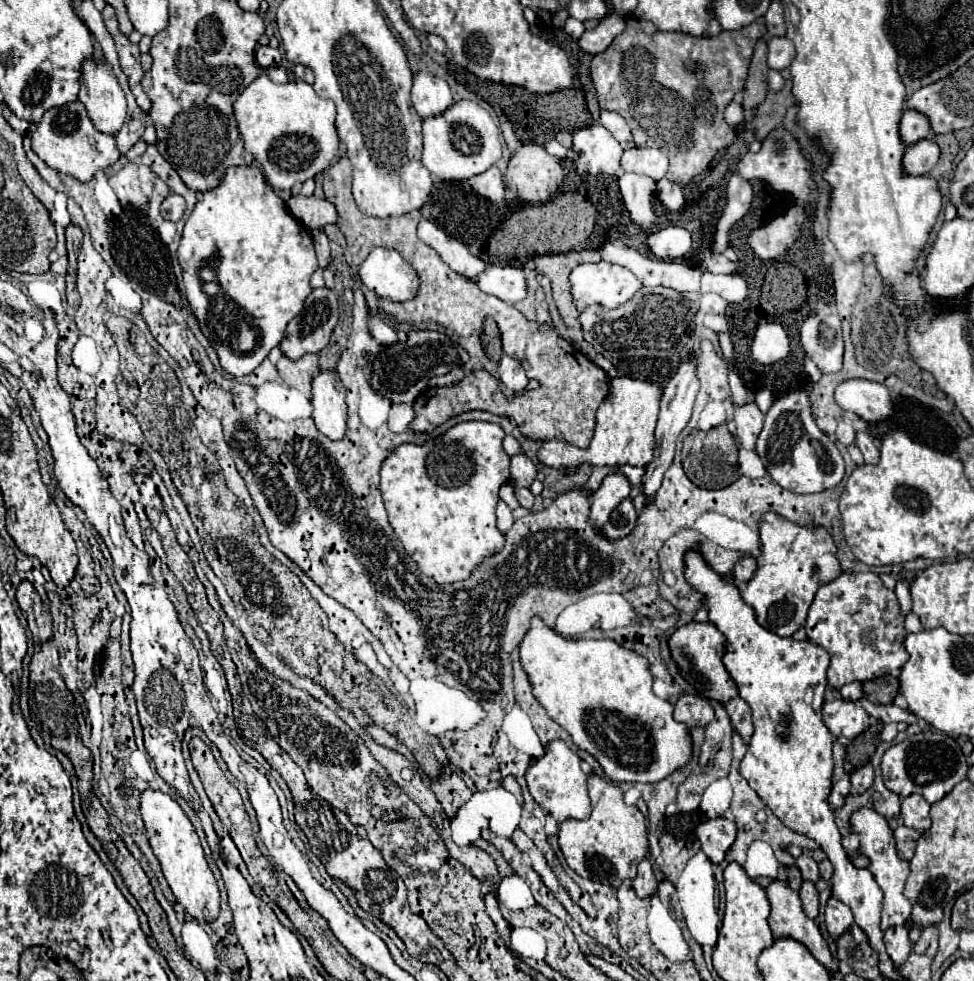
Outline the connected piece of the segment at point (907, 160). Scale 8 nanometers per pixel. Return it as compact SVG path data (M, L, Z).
M929 139L909 145L903 157L903 169L909 175L927 175L939 159L939 147Z

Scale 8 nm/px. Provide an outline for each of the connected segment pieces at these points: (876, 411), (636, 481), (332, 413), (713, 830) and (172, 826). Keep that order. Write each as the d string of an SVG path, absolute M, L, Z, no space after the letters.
M847 379L837 385L835 401L865 421L881 421L893 413L893 401L887 387L867 379Z
M621 465L617 467L619 473L625 473L625 479L631 483L631 485L641 485L641 477L643 477L643 471L645 469L639 469L639 467L631 467L631 465Z
M321 371L313 377L313 421L317 429L331 441L347 435L347 403L345 389L335 371Z
M711 819L697 827L697 839L703 847L703 853L717 865L727 857L733 841L737 837L737 825L729 819Z
M145 789L141 793L139 807L141 807L141 815L145 821L151 849L161 863L163 875L165 875L173 895L185 907L185 911L191 917L195 917L197 921L201 921L201 923L215 921L219 915L219 889L217 889L217 881L207 865L207 859L205 859L203 847L199 843L193 823L189 821L185 811L179 807L179 803L163 791Z

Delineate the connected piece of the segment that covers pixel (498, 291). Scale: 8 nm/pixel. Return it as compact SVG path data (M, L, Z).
M487 265L485 273L479 273L473 281L483 293L495 295L505 303L517 303L527 295L525 275L521 267Z

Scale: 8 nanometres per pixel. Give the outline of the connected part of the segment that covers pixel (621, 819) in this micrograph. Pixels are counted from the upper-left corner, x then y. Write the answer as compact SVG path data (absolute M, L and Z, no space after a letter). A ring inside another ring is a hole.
M589 773L587 789L591 797L591 815L585 821L567 819L559 823L559 847L567 865L583 879L597 883L615 883L637 875L637 865L649 851L645 817L635 805L623 801L623 791L597 773Z

